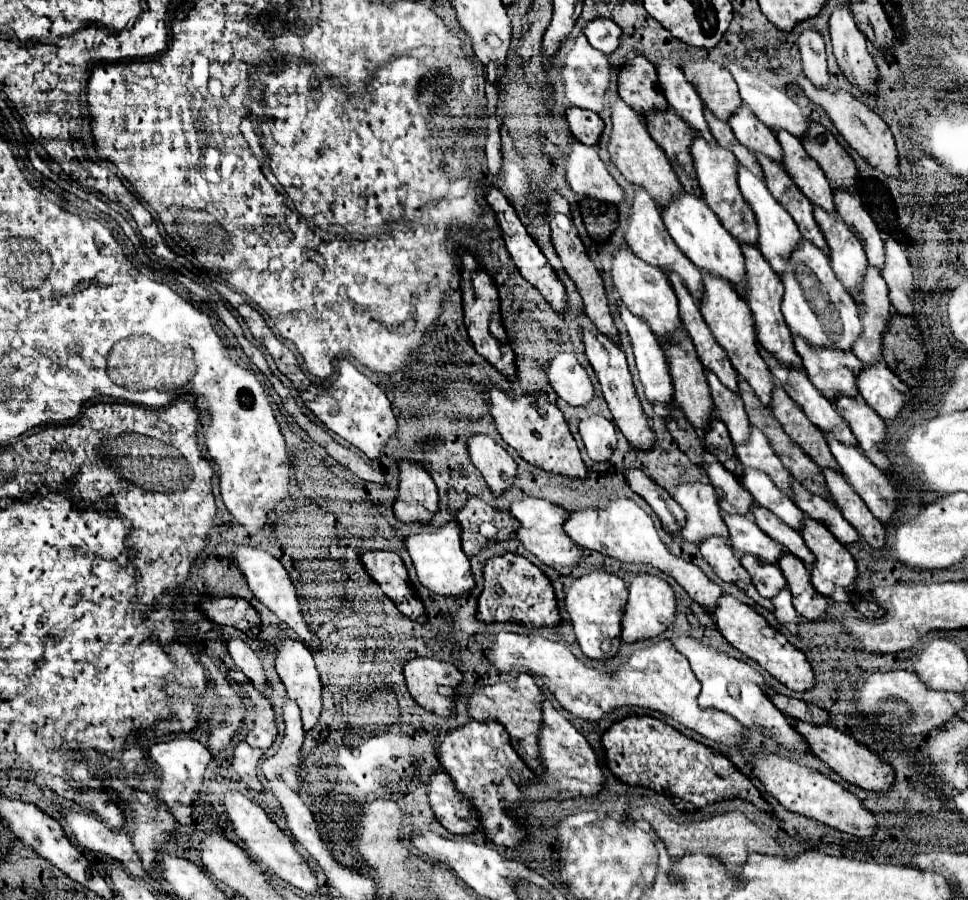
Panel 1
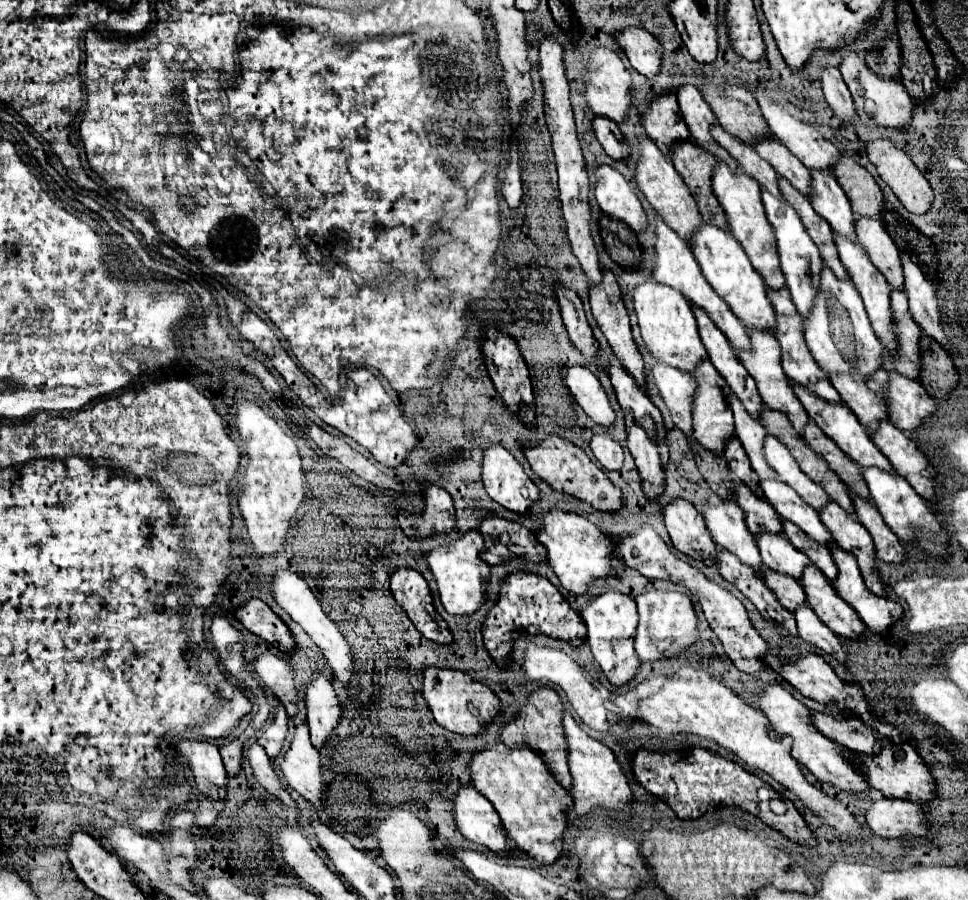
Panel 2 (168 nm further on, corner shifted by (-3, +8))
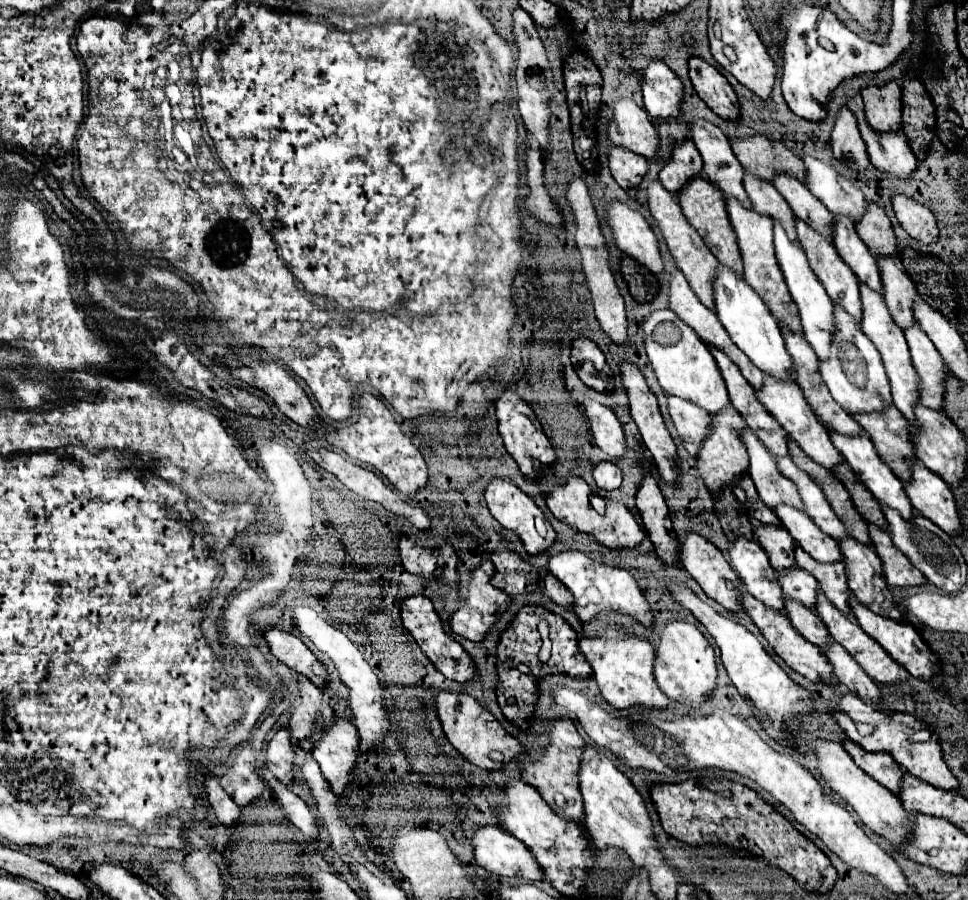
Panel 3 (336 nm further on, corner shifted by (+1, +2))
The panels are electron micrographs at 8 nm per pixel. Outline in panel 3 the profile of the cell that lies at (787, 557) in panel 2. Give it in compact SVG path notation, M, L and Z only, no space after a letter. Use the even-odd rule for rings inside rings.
M791 566L791 568L777 572L777 580L779 580L785 596L799 600L801 604L805 604L809 608L815 606L815 594L817 594L819 586L817 586L817 580L809 572L801 570L799 566Z

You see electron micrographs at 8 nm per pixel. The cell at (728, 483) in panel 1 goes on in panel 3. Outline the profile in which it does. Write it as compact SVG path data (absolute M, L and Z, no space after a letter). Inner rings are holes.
M757 524L753 528L755 540L761 544L761 548L767 552L769 562L775 570L783 570L789 568L791 564L795 564L793 558L793 538L789 538L787 530L783 526L765 526L765 524Z

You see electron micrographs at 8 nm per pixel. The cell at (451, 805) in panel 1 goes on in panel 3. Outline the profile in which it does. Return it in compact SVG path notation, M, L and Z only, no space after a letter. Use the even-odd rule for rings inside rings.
M477 826L471 836L475 860L497 876L517 876L525 880L543 880L541 868L533 856L511 834L499 826Z

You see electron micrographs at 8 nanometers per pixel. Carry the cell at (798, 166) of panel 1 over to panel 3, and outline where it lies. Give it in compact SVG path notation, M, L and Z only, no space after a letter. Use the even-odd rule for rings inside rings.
M839 216L833 222L833 246L837 248L839 256L855 272L855 276L859 280L869 284L873 290L881 292L881 278L879 278L877 260L869 252L869 248L861 242L861 238L857 236L853 222L845 216Z

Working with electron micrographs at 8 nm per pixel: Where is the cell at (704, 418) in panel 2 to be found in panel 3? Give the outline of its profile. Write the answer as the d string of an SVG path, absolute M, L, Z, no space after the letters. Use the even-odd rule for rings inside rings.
M731 404L711 416L709 436L703 440L703 444L699 448L699 456L697 456L697 470L703 476L703 480L711 492L719 492L719 488L731 484L733 478L737 478L737 474L741 474L741 470L747 470L747 466L749 466L747 450L739 436L743 426L745 426L745 422L743 422L741 414L737 414L737 410Z

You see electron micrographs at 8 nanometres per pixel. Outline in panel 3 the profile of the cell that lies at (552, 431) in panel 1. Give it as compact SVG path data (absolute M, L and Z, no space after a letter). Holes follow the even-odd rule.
M569 474L565 484L553 488L551 492L545 492L545 502L549 506L549 510L553 512L555 518L567 522L569 526L581 530L581 532L587 532L589 536L597 538L597 542L609 546L609 548L633 548L637 546L641 540L643 540L643 530L641 526L637 524L637 520L633 518L633 514L627 510L627 506L619 504L619 502L613 502L613 500L605 500L605 512L597 512L591 504L591 490L589 490L589 484L581 478L581 476L575 476L575 474Z

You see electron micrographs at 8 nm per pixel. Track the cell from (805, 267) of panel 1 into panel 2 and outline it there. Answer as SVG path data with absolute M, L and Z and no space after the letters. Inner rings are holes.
M825 266L821 272L821 290L817 294L813 312L805 322L805 340L823 372L829 376L853 374L853 376L873 376L881 368L881 348L883 344L875 336L871 322L867 318L863 300L851 280L839 280Z

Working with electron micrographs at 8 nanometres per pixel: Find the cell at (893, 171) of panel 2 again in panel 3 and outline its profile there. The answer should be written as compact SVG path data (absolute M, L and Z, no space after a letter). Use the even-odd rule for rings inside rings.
M893 190L891 202L893 202L893 212L899 224L913 238L917 238L921 244L929 244L937 238L937 220L927 206L919 204L907 194L901 194L899 190Z

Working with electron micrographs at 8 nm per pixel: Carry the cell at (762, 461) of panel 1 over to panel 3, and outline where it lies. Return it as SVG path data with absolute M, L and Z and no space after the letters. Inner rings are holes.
M783 456L783 458L775 458L777 460L777 468L781 470L781 474L785 478L789 478L791 482L795 482L797 490L799 490L799 496L803 500L803 506L805 506L805 512L813 518L813 522L825 532L829 534L831 538L845 538L847 532L845 532L845 526L839 522L839 518L835 516L833 508L829 506L825 494L821 492L821 488L803 472L799 470L793 460L789 456Z

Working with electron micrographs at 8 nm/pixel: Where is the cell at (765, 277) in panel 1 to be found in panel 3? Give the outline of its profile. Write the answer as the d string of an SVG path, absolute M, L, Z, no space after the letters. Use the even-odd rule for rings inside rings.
M781 324L781 334L783 334L783 338L785 338L787 352L789 352L791 360L793 360L793 378L795 378L795 382L799 384L799 388L803 390L805 400L807 400L807 404L811 406L811 410L817 414L817 418L819 418L821 422L825 422L831 430L839 430L839 434L861 434L863 428L831 398L827 386L821 382L821 376L817 374L817 362L819 362L819 358L817 358L815 350L809 346L809 342L805 342L805 338L803 338L801 334L789 330L785 324Z

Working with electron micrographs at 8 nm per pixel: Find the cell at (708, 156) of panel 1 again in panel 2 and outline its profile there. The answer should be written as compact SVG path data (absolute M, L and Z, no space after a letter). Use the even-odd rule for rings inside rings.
M717 162L715 174L713 174L713 192L723 206L727 214L729 228L735 236L735 240L743 246L749 262L753 268L763 276L765 284L771 290L781 290L785 288L785 276L781 276L779 260L777 260L777 240L773 240L773 228L769 228L769 222L765 220L765 208L761 204L761 188L755 180L745 176L743 168L737 166L737 172L731 172L727 164Z

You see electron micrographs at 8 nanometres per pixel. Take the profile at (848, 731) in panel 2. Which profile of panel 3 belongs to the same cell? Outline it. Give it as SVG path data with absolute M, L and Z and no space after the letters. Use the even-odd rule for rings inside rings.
M845 740L843 748L849 752L849 756L855 760L859 768L863 768L869 776L873 776L879 784L889 788L893 794L897 792L897 786L901 784L901 766L885 752L867 752L853 740Z

